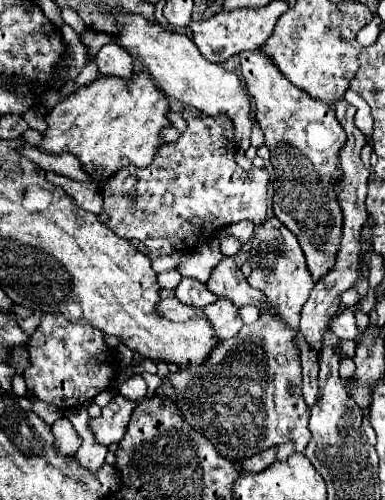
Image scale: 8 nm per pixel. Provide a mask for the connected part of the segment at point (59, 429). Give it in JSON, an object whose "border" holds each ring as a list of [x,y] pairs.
{"border":[[[57,420],[51,430],[55,434],[55,446],[59,446],[63,454],[75,454],[75,450],[79,450],[79,434],[75,432],[69,420]]]}

